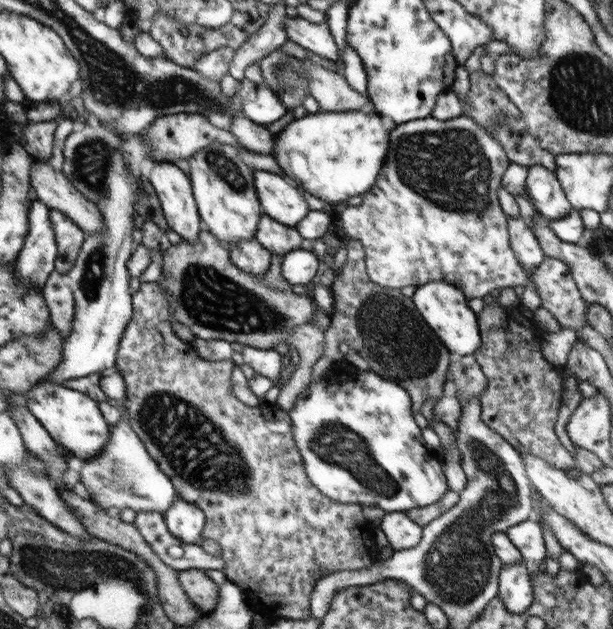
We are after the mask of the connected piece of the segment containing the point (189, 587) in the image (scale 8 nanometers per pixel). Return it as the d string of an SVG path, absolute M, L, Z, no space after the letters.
M204 570L178 571L180 586L189 601L199 610L209 612L214 609L219 598L219 586Z

